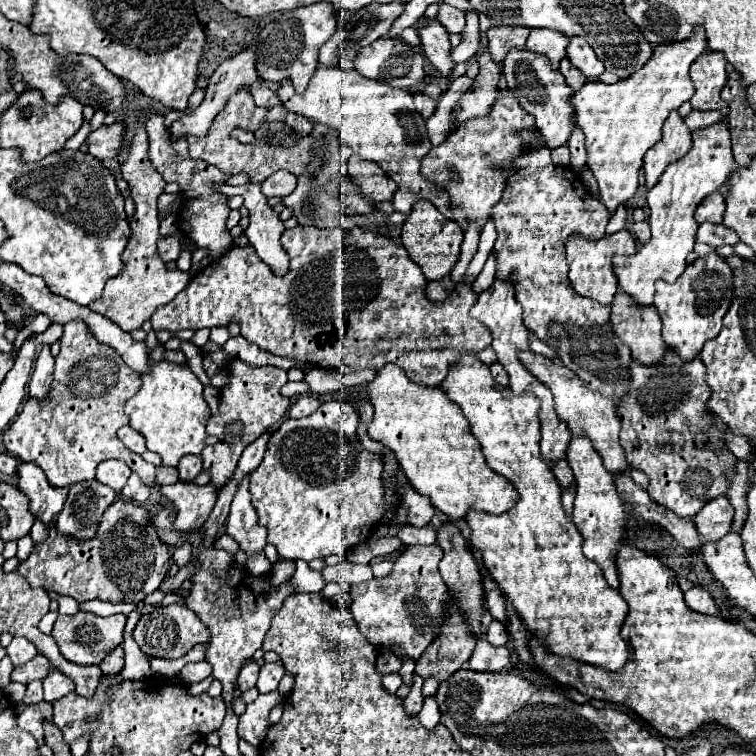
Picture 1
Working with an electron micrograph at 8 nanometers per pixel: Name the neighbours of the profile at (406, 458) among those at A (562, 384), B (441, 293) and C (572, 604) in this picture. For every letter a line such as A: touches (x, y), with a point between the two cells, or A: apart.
A: apart
B: apart
C: touches (484, 459)

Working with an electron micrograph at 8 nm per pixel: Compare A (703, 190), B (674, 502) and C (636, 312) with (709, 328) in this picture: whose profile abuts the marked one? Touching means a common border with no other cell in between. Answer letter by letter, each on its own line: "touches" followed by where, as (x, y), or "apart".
A: touches (665, 282)
B: touches (681, 355)
C: touches (661, 324)

